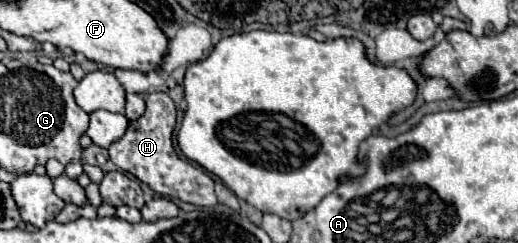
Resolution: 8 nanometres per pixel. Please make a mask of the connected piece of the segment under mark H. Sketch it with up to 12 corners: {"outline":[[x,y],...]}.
{"outline":[[149,93],[111,161],[163,197],[217,205],[213,179],[177,157],[177,111]]}

